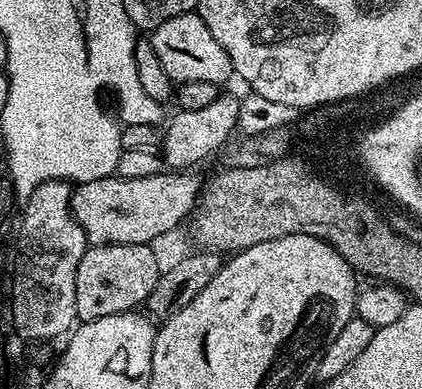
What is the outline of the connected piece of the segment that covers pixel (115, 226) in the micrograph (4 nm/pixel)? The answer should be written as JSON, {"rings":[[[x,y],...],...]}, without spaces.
{"rings":[[[163,170],[154,176],[143,178],[127,178],[126,176],[112,175],[99,178],[95,182],[78,184],[73,188],[71,210],[73,216],[83,226],[83,234],[88,238],[90,245],[95,244],[147,244],[168,234],[172,228],[190,219],[191,213],[197,206],[197,198],[203,191],[203,180],[193,176],[189,170]]]}

